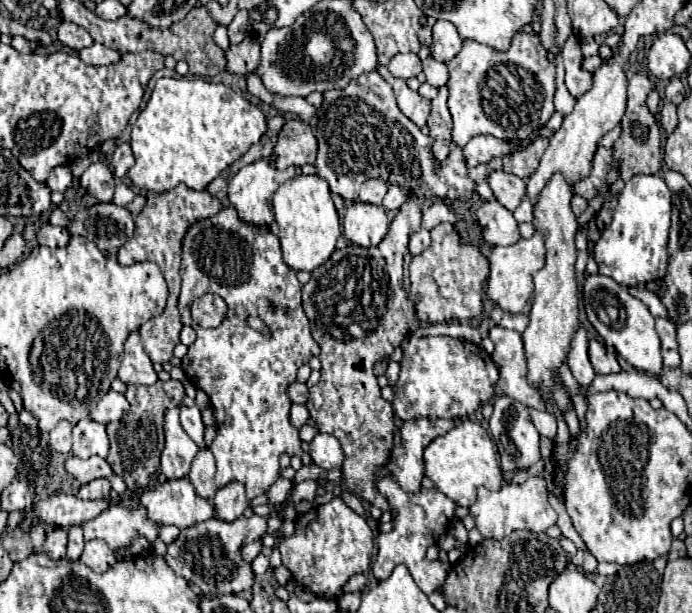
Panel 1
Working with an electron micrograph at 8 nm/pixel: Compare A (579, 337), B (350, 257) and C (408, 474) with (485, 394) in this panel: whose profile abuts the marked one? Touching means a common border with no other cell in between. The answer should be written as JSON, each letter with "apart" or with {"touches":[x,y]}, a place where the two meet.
{"A":"apart","B":{"touches":[391,411]},"C":{"touches":[429,416]}}

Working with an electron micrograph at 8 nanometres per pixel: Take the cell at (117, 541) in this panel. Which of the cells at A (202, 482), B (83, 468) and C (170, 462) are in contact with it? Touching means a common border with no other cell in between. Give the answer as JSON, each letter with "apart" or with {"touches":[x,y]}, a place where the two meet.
{"A":"apart","B":"apart","C":"apart"}

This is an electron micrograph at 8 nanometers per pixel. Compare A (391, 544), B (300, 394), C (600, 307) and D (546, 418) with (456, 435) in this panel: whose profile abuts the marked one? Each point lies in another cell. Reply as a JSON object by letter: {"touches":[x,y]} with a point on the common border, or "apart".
{"A":{"touches":[446,496]},"B":"apart","C":"apart","D":"apart"}

